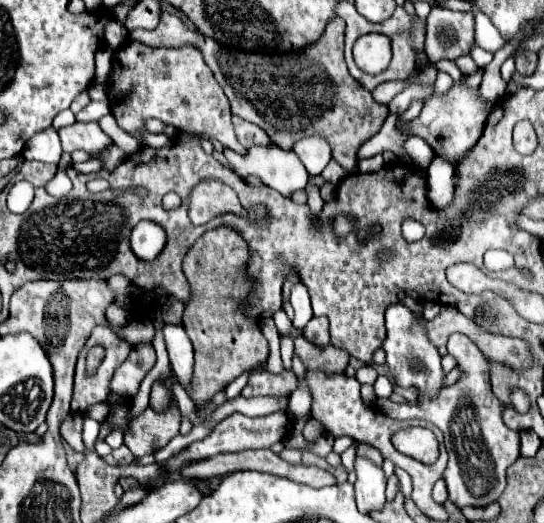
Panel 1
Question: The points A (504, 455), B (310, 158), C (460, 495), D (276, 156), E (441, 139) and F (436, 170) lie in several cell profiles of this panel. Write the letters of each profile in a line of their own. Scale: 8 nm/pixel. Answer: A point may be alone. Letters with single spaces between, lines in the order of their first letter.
A C
B
D
E
F

